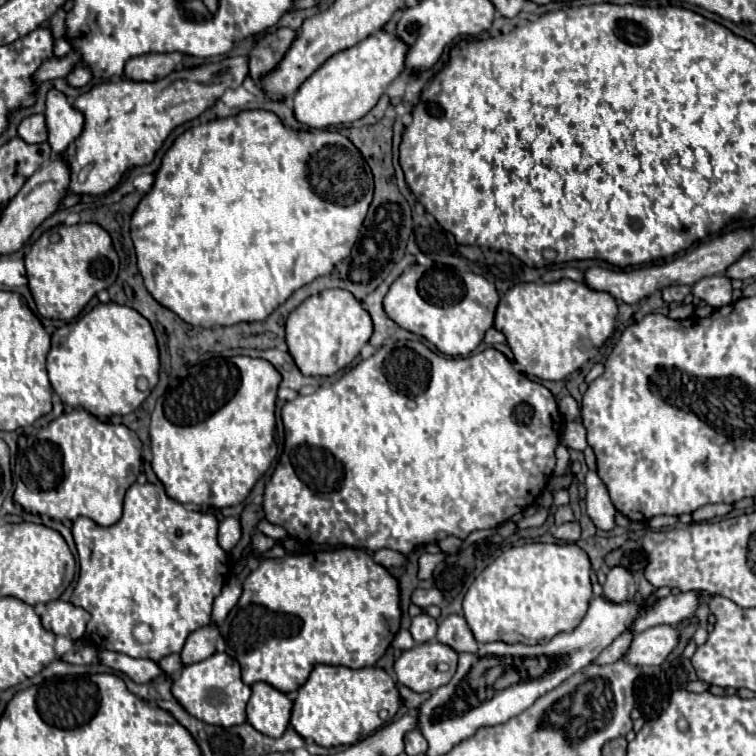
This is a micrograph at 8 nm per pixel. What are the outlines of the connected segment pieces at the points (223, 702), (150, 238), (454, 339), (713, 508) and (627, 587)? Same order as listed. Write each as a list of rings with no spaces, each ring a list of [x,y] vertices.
[[[213,653],[201,663],[193,663],[183,667],[181,677],[173,683],[175,699],[197,719],[209,725],[233,727],[245,723],[245,705],[251,697],[251,687],[241,681],[239,663],[225,653]]]
[[[241,111],[235,117],[215,119],[205,125],[195,125],[179,135],[173,147],[165,153],[161,169],[155,173],[155,183],[151,191],[137,205],[131,219],[131,239],[137,251],[137,267],[145,279],[147,291],[175,315],[191,325],[199,325],[205,329],[211,327],[229,327],[241,321],[263,321],[267,319],[279,305],[283,305],[289,295],[319,275],[327,275],[333,267],[345,259],[359,235],[363,219],[367,215],[369,203],[373,199],[373,175],[367,163],[363,161],[359,149],[341,133],[317,129],[313,131],[295,131],[283,127],[279,117],[271,111]]]
[[[413,265],[409,267],[391,287],[385,295],[383,307],[387,315],[403,329],[425,337],[429,343],[433,343],[443,355],[469,355],[483,339],[485,331],[493,327],[495,309],[499,303],[499,293],[493,283],[489,283],[485,277],[475,275],[471,271],[455,271],[451,267],[435,265],[435,267],[421,267]]]
[[[719,503],[719,505],[703,505],[697,511],[693,511],[691,517],[693,517],[693,521],[711,521],[715,517],[725,517],[731,511],[733,511],[733,505],[725,505],[725,503]]]
[[[613,567],[607,573],[607,581],[603,585],[603,597],[611,603],[627,603],[635,599],[635,581],[633,575],[625,567]]]

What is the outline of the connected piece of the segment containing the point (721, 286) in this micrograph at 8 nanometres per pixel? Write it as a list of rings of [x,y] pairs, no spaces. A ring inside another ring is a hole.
[[[711,275],[703,277],[693,285],[693,295],[709,303],[711,307],[723,307],[731,303],[731,279],[725,275]]]

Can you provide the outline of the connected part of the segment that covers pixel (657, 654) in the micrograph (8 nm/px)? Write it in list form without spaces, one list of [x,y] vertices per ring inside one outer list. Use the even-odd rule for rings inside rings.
[[[657,625],[643,633],[637,633],[633,637],[633,643],[629,645],[629,651],[623,655],[623,661],[643,669],[643,667],[655,667],[665,661],[665,657],[673,651],[677,645],[677,629],[669,625]]]

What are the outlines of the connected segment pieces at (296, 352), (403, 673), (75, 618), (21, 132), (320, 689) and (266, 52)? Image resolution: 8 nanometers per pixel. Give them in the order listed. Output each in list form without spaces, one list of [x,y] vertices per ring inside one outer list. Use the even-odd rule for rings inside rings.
[[[325,289],[305,299],[287,319],[287,347],[303,375],[335,375],[347,367],[373,335],[369,313],[349,291]]]
[[[427,641],[405,651],[397,663],[397,681],[417,693],[435,691],[457,671],[457,653],[443,643]]]
[[[57,599],[47,603],[47,613],[43,615],[43,623],[55,635],[75,641],[85,635],[85,625],[89,617],[91,615],[85,609]]]
[[[29,115],[25,117],[19,127],[17,135],[25,143],[43,143],[47,139],[47,129],[45,129],[45,117],[43,115]]]
[[[317,665],[311,671],[307,683],[299,687],[299,695],[293,705],[291,725],[301,737],[313,739],[317,745],[323,747],[353,745],[391,721],[399,707],[401,697],[395,681],[383,669]]]
[[[281,27],[273,33],[265,33],[259,37],[249,53],[249,75],[253,81],[259,81],[261,75],[269,73],[287,53],[295,39],[295,31]]]

